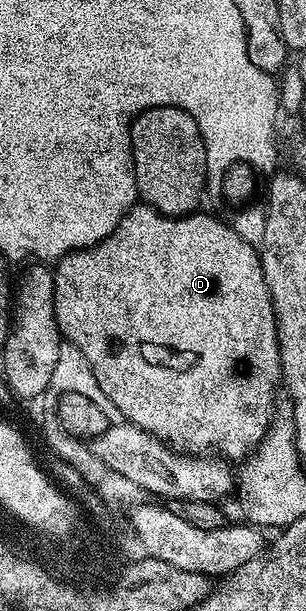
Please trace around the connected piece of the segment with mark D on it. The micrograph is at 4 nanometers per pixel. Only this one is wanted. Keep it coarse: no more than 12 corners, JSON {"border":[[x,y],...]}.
{"border":[[142,202],[56,261],[128,423],[241,462],[283,380],[258,249]]}

